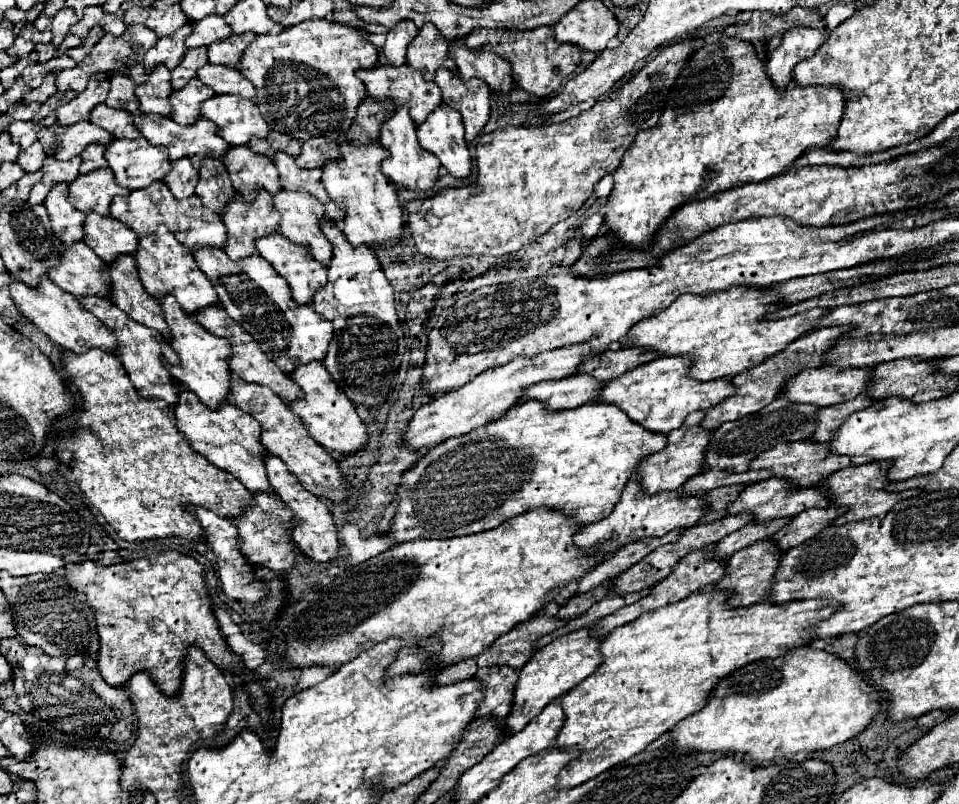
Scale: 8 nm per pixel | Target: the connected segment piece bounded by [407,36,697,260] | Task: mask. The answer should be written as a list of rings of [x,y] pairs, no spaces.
[[[689,36],[673,46],[667,46],[663,48],[651,62],[647,62],[643,66],[643,70],[639,74],[635,74],[629,82],[625,82],[621,88],[609,92],[607,96],[603,96],[591,110],[579,114],[577,118],[571,118],[571,120],[565,120],[565,122],[559,122],[559,124],[549,124],[549,126],[533,126],[533,128],[525,128],[525,126],[505,126],[505,128],[499,128],[491,134],[485,134],[485,144],[479,144],[477,146],[477,166],[479,166],[479,174],[477,174],[477,180],[463,186],[463,188],[447,188],[443,190],[441,194],[433,196],[433,198],[427,198],[427,200],[413,200],[413,202],[407,202],[407,212],[409,212],[409,230],[411,230],[411,236],[419,248],[419,252],[427,258],[433,258],[433,260],[451,260],[455,256],[483,256],[483,254],[491,254],[491,256],[503,256],[503,254],[509,254],[509,252],[515,252],[527,244],[531,244],[533,240],[537,240],[541,234],[545,234],[553,224],[569,218],[571,214],[575,214],[585,202],[587,198],[593,194],[593,186],[605,176],[609,174],[609,168],[611,172],[619,166],[625,150],[631,146],[631,142],[635,140],[637,132],[645,130],[645,128],[653,128],[657,122],[659,122],[659,116],[661,112],[665,110],[665,100],[669,96],[669,90],[675,86],[675,80],[677,76],[681,74],[685,62],[693,56],[693,52],[697,50],[693,46],[693,42],[697,40],[697,36]]]

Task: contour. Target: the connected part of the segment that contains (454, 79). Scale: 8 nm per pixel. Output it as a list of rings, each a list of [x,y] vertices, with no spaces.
[[[445,68],[435,74],[435,84],[443,92],[443,102],[463,116],[465,142],[473,142],[489,120],[489,88],[481,80],[471,80],[471,84],[463,84],[459,76]]]

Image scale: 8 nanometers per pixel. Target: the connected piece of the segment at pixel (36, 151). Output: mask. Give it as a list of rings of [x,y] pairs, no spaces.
[[[35,142],[33,146],[29,146],[27,150],[23,150],[23,152],[19,154],[17,164],[19,164],[25,172],[37,172],[37,170],[41,170],[43,160],[45,160],[45,152],[43,152],[41,144]]]

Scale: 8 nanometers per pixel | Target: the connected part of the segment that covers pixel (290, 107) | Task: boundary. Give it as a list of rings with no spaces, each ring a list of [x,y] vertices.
[[[305,20],[299,26],[291,26],[277,36],[257,36],[255,44],[243,54],[243,76],[255,84],[257,106],[267,120],[269,128],[275,132],[287,132],[297,140],[309,140],[313,136],[331,138],[339,142],[347,134],[351,122],[355,120],[357,106],[365,100],[367,90],[363,82],[355,76],[357,70],[377,66],[377,48],[369,42],[369,34],[361,28],[335,24],[329,20]]]

